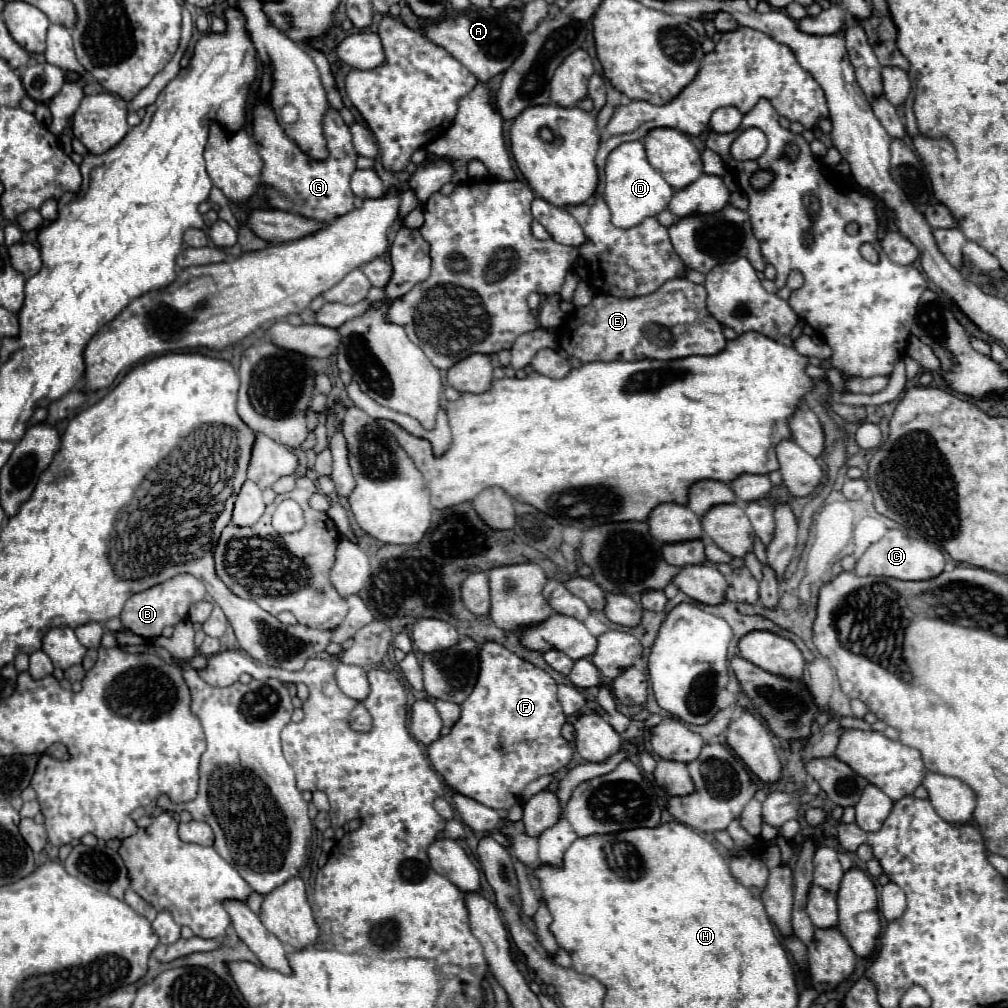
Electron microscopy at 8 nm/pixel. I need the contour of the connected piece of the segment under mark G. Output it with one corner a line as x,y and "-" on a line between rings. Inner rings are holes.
261,99
257,107
253,109
253,139
257,141
259,155
265,163
261,177
265,183
265,195
273,209
297,213
297,215
327,221
327,223
353,211
355,195
349,187
349,179
355,171
357,153
351,143
351,131
335,109
327,111
323,129
325,129
327,147
329,147
329,159
311,161
311,157
307,157
291,139
287,139
267,99
-
287,155
293,155
293,159
287,161

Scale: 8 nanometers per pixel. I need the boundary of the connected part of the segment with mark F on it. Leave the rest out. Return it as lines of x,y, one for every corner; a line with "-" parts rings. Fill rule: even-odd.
487,641
479,647
479,677
473,693
461,703
459,721
451,727
449,735
439,737
427,747
427,755
451,789
491,809
507,811
519,801
527,783
543,775
553,775
571,763
573,747
561,737
565,719
567,717
557,699
555,679
547,671
517,657
507,647

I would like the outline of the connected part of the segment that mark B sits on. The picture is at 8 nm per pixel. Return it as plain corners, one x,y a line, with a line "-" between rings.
181,573
165,583
159,583
155,587
149,587
141,593
135,593
129,597
129,601
125,603
125,609
121,613
121,623
123,629
133,631
135,635
141,635
145,639
157,637
161,635
161,631
167,625
177,625
181,621
187,619
187,611
195,601
203,601
205,597
205,587
197,577
191,577
187,573

